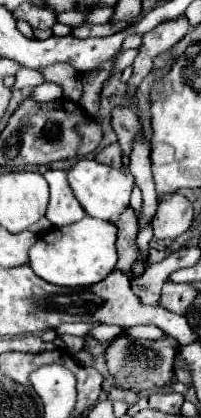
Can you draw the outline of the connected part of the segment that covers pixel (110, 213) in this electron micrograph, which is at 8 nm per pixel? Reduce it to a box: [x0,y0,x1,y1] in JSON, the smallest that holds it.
[69,154,135,222]

